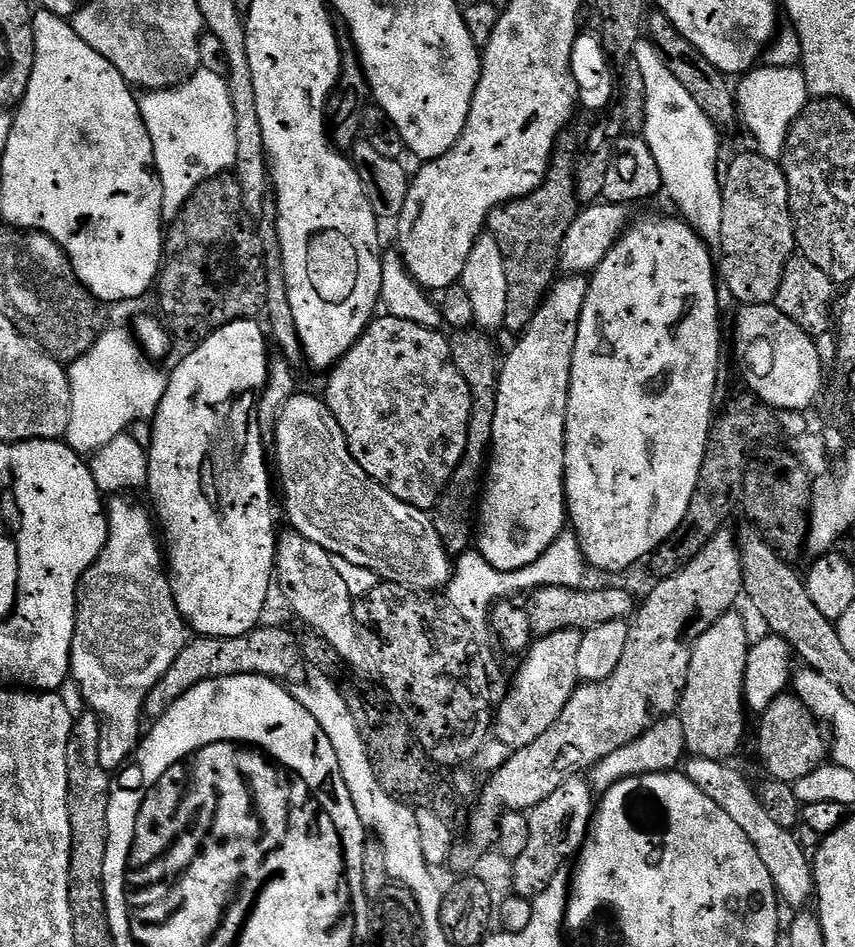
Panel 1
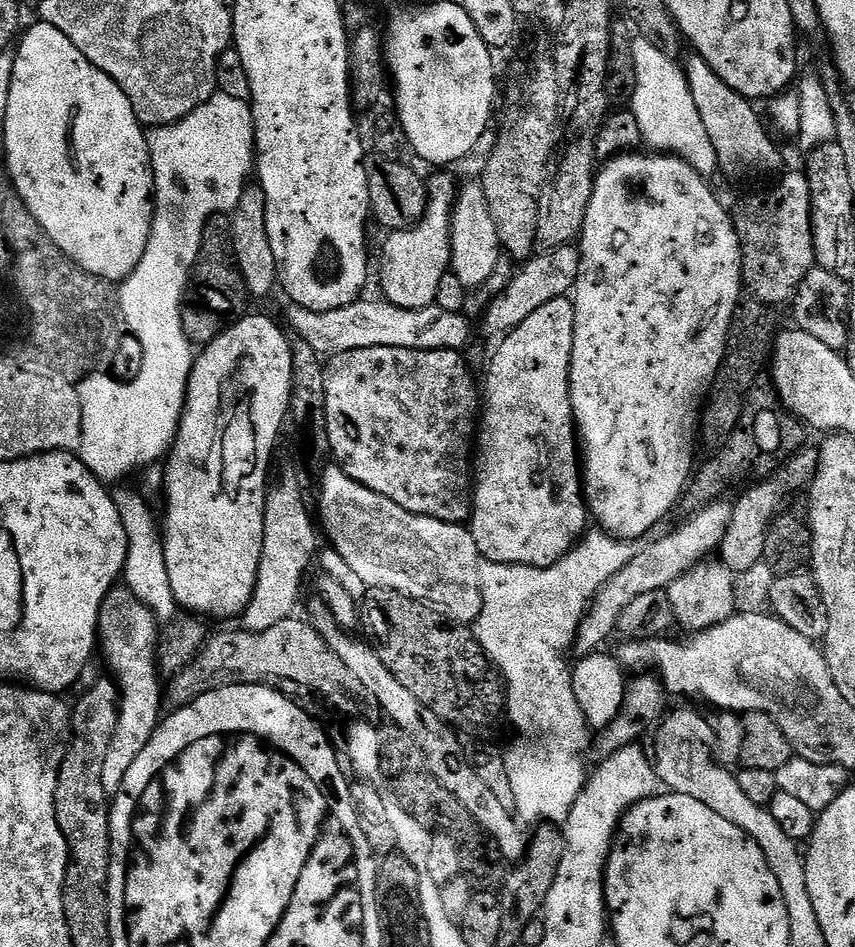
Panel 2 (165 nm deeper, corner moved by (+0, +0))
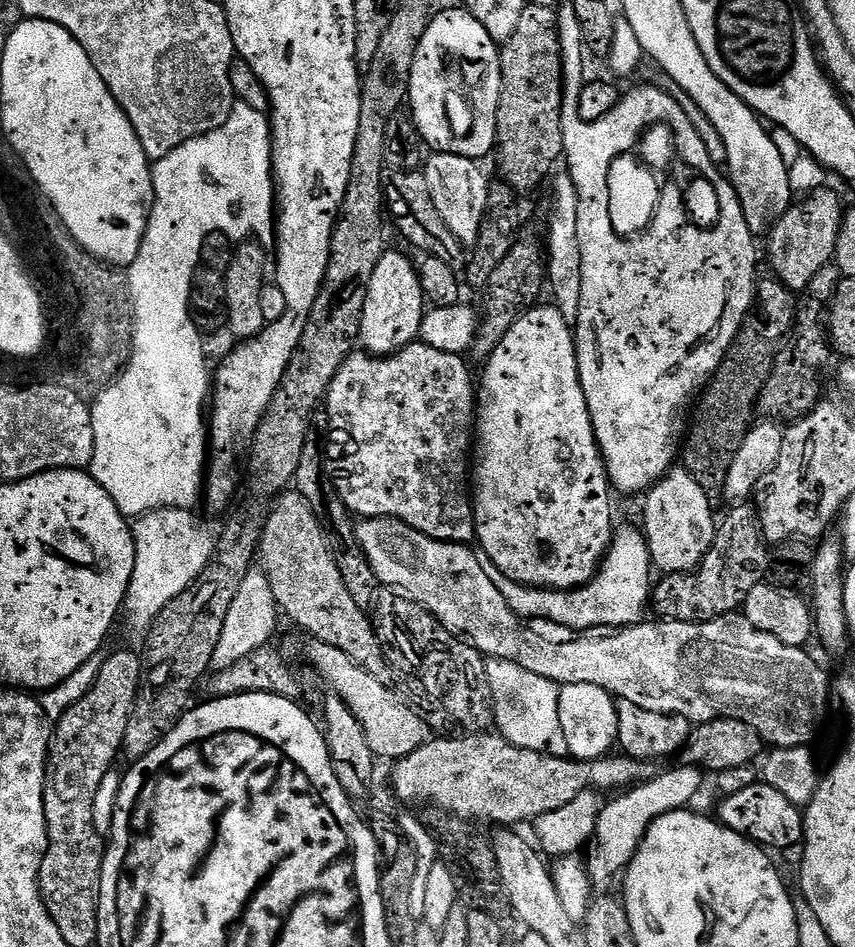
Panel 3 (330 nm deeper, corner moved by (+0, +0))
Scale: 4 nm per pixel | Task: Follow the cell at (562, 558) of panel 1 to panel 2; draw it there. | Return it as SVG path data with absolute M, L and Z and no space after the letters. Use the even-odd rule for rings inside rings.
M603 530L585 531L580 537L575 548L568 552L558 562L554 562L548 568L531 568L530 566L522 566L521 564L499 564L493 560L484 560L478 570L478 578L480 579L480 589L482 590L482 610L478 614L474 625L474 635L476 641L480 643L480 648L488 659L492 661L497 672L500 673L503 683L506 685L506 720L512 723L512 741L508 744L508 749L503 749L504 765L506 766L506 778L510 778L510 790L514 794L515 815L519 817L525 825L539 826L545 822L556 826L567 820L570 810L574 806L574 802L578 802L578 794L582 794L584 789L584 781L586 779L586 768L584 772L584 751L590 748L590 729L586 718L582 714L582 710L578 706L578 698L574 698L574 686L572 685L572 668L570 667L570 653L573 651L573 644L576 638L576 632L579 630L580 623L587 615L589 608L597 594L602 591L603 587L632 558L637 554L638 548L631 540L618 540L615 536L611 536L609 532Z

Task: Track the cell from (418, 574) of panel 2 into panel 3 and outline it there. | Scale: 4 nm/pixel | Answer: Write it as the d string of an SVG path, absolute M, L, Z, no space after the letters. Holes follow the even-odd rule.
M370 516L361 519L355 525L356 540L360 544L360 549L366 554L366 558L370 562L370 566L374 570L377 581L381 585L389 584L389 589L395 590L397 593L403 594L409 600L425 608L429 614L435 618L444 629L452 633L453 636L469 643L481 656L491 658L493 660L505 660L506 662L514 662L518 666L522 666L524 670L530 670L532 674L538 674L547 680L553 680L561 686L565 684L577 684L578 682L587 682L589 686L602 686L602 690L611 692L617 701L625 700L626 702L634 702L634 706L642 706L642 710L654 710L662 714L670 714L671 716L681 716L696 724L705 724L711 720L741 720L750 726L754 726L754 730L758 730L758 734L764 737L764 743L768 746L777 748L803 748L811 745L812 739L820 732L820 720L824 720L828 716L828 696L830 700L830 676L820 669L820 664L812 656L807 656L804 648L795 648L794 646L786 646L786 642L778 642L778 638L774 638L765 632L759 632L753 624L751 624L743 614L729 614L727 616L719 616L713 620L707 620L701 624L690 622L678 622L677 620L657 619L656 624L648 624L649 622L641 622L632 625L631 628L621 628L613 631L611 634L596 634L593 640L571 640L571 635L562 635L561 629L555 624L551 624L549 620L527 620L520 616L506 602L506 598L502 598L502 590L498 590L498 586L494 586L494 582L490 582L490 578L486 578L486 574L482 570L482 562L480 556L477 555L467 544L451 544L445 540L435 540L426 534L422 534L418 530L411 528L406 522L396 520L393 516Z

